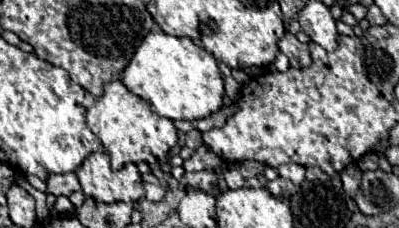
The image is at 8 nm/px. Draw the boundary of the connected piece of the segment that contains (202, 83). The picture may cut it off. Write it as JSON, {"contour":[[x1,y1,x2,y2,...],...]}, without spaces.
{"contour":[[149,33,135,51,131,63,123,69,125,87,151,103,151,109,167,119,203,119,217,113,223,105,223,77,211,53,197,47,191,39]]}

